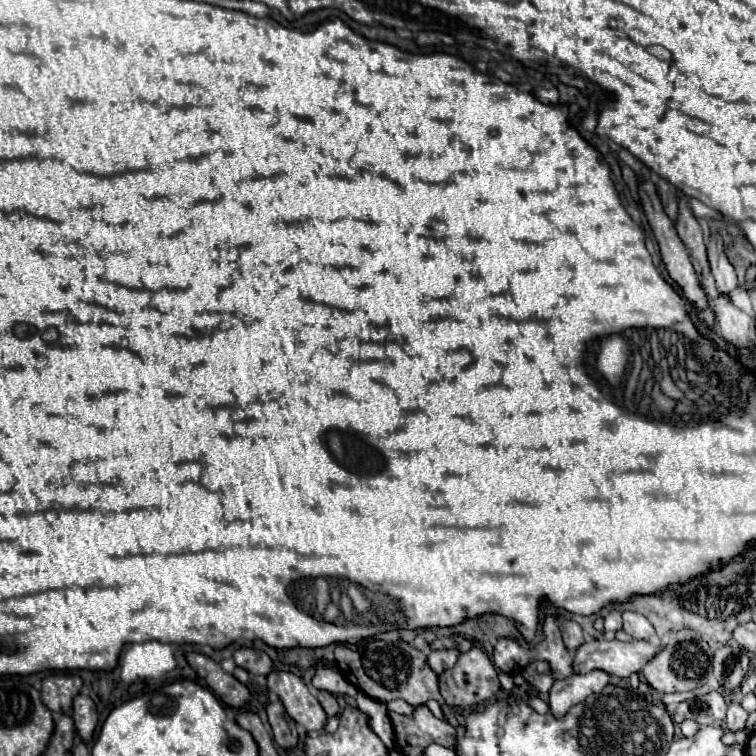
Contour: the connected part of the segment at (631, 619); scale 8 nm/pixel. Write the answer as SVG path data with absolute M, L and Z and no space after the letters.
M633 611L623 613L623 631L629 633L633 639L649 639L655 635L653 625L641 613Z

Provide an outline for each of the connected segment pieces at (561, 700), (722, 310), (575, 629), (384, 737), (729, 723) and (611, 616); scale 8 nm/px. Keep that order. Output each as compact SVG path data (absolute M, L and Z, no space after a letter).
M591 671L585 675L571 675L567 679L555 681L549 691L549 707L555 717L563 717L573 705L585 701L591 693L599 693L609 685L609 675L605 671Z
M719 293L717 297L709 297L709 309L715 313L715 323L725 341L735 347L751 345L755 339L755 321L745 311L737 309L729 295Z
M567 619L565 621L565 627L563 627L563 643L567 647L569 653L575 653L581 645L583 645L583 631L581 627L573 621L573 619Z
M357 695L357 707L361 713L367 715L369 727L377 733L377 737L387 745L387 749L393 749L393 723L387 713L385 703L377 703L375 699L369 699L367 695Z
M731 703L729 711L727 711L727 719L725 719L725 727L731 731L739 731L745 727L747 721L747 713L739 703Z
M614 609L605 617L604 629L605 631L616 632L621 628L622 628L622 615L618 610Z

